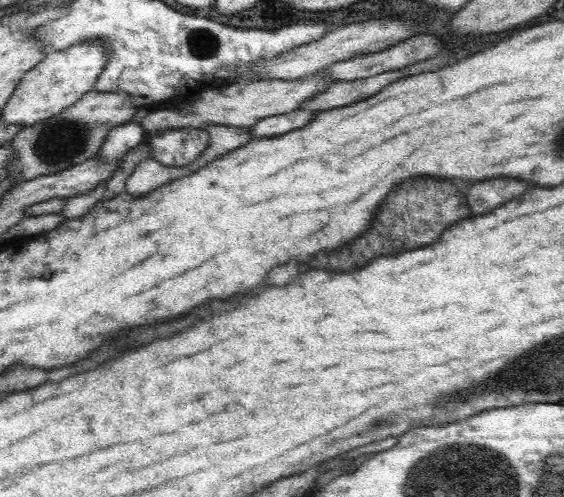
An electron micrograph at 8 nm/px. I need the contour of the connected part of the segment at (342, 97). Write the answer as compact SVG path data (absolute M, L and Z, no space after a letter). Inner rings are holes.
M398 69L355 81L338 81L332 84L326 92L306 100L298 109L322 112L345 107L378 94L388 84L406 77L402 70Z

